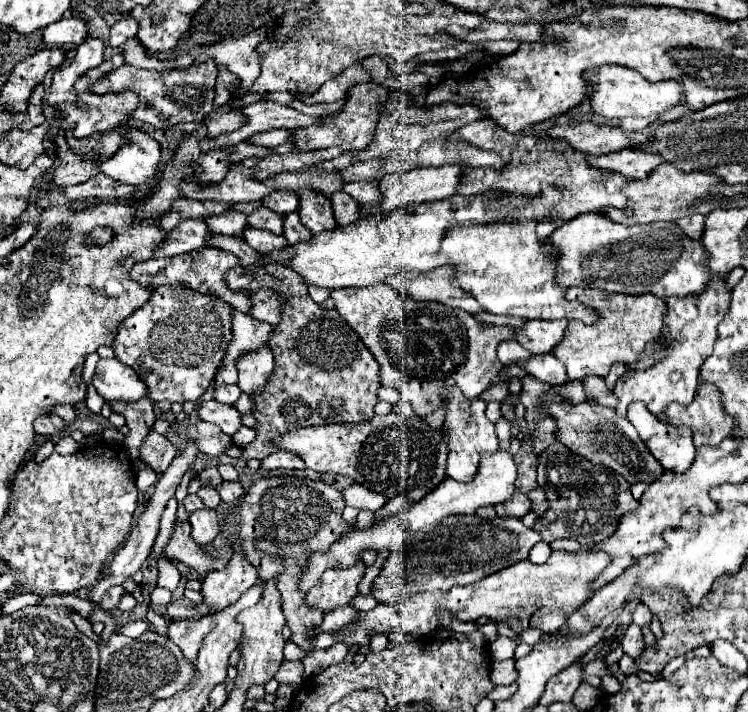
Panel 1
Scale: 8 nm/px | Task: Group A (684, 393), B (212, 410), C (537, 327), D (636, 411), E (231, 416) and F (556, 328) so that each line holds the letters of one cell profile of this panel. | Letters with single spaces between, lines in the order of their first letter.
A
B E
C F
D

